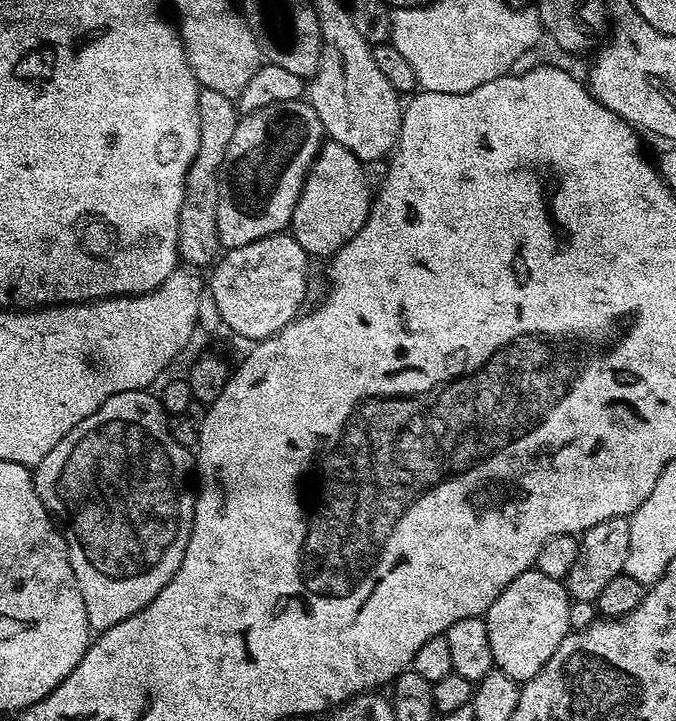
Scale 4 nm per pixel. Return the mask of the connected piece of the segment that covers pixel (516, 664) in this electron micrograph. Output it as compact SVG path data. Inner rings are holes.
M529 570L514 578L510 586L502 589L486 613L493 665L511 680L533 680L570 631L569 603L567 587L546 574Z

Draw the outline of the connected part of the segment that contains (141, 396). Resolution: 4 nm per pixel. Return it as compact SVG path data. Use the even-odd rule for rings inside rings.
M141 390L139 392L119 392L106 402L90 418L78 422L46 458L37 464L34 469L34 479L36 482L36 493L40 495L40 500L44 508L58 525L68 547L68 557L70 566L74 570L74 578L78 578L78 590L82 590L82 602L86 602L86 618L89 629L93 633L104 632L110 626L118 626L118 622L126 622L134 614L138 614L144 607L153 600L159 592L174 578L178 566L182 566L182 554L186 550L186 542L190 542L190 530L194 522L194 506L196 498L194 495L194 484L188 479L194 476L194 460L189 449L183 448L174 438L168 429L169 417L164 411L163 404L155 395L151 396L151 391Z

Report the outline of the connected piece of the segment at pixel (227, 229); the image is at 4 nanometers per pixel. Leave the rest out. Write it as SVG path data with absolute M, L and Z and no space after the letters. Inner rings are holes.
M307 99L291 100L263 108L250 115L241 115L226 150L224 167L220 174L218 198L217 238L221 249L227 250L258 242L267 236L283 233L292 223L294 206L300 197L308 169L320 155L320 145L325 143L326 133L318 114Z

